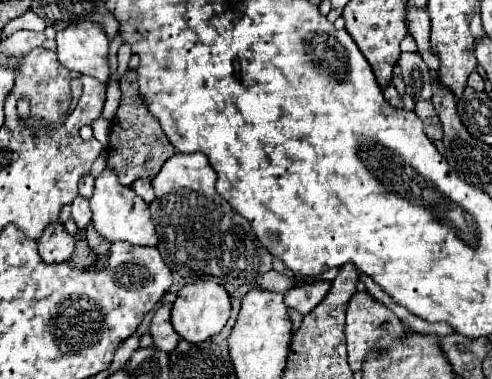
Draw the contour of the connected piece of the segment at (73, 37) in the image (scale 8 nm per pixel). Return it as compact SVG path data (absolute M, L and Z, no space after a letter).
M79 22L57 32L59 62L79 74L107 82L107 36L93 22Z

